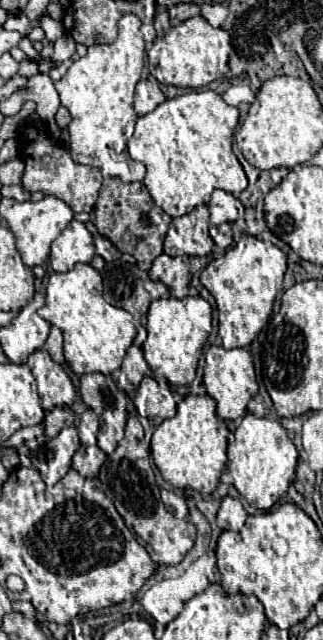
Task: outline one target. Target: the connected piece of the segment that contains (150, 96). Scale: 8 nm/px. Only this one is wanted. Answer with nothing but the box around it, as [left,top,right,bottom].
[135,78,165,116]

